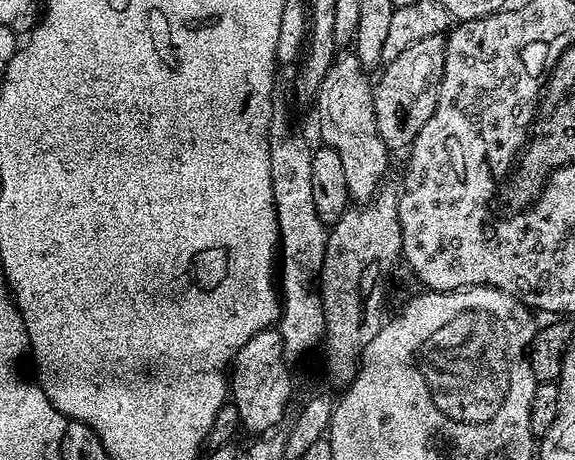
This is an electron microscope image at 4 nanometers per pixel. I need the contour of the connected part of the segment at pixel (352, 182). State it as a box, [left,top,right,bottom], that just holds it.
[315,50,391,202]

